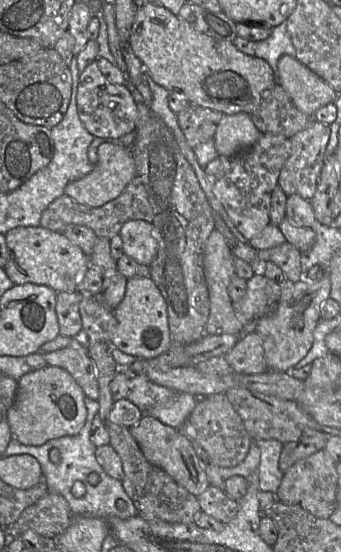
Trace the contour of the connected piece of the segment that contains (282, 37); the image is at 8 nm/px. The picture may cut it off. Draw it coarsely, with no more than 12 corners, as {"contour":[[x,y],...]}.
{"contour":[[286,22],[272,28],[271,35],[257,42],[255,56],[271,66],[280,84],[278,62],[295,48]]}

